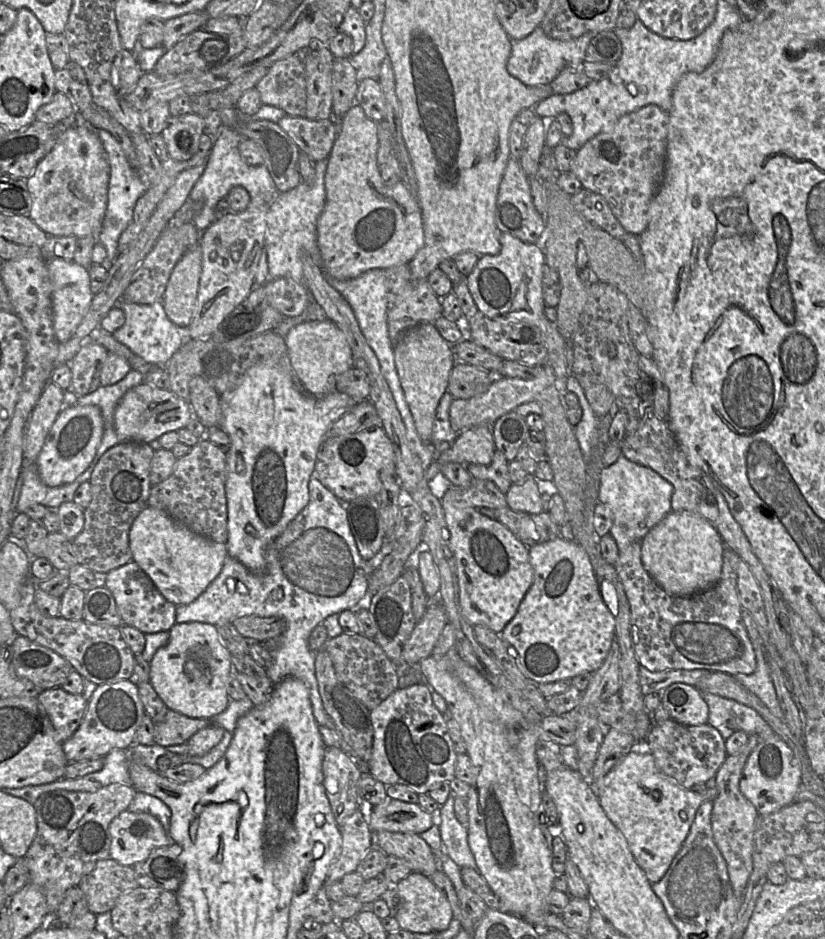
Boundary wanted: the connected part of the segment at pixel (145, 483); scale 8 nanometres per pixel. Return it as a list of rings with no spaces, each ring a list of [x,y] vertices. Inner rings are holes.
[[[121,442],[98,461],[89,480],[92,499],[84,510],[84,527],[73,539],[80,565],[94,573],[108,573],[132,561],[129,533],[135,519],[148,506],[154,453],[149,443]]]

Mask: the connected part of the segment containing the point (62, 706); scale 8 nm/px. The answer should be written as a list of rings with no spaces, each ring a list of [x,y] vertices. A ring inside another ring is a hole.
[[[61,687],[43,690],[37,700],[45,709],[61,743],[74,735],[88,705],[82,694],[70,694]]]

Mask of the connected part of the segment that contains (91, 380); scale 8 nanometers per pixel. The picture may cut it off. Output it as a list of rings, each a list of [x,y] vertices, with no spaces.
[[[84,343],[70,363],[70,390],[77,398],[90,394],[100,385],[100,373],[109,352],[99,344]]]

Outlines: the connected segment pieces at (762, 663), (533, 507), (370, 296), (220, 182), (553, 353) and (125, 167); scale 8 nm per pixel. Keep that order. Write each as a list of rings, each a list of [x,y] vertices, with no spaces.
[[[755,649],[756,669],[752,674],[736,674],[733,677],[746,689],[755,694],[770,710],[770,712],[784,720],[784,713],[777,698],[772,682],[770,668],[765,654],[761,649]]]
[[[528,476],[523,482],[511,485],[506,494],[507,506],[513,511],[539,514],[543,511],[537,478]]]
[[[383,269],[369,270],[360,276],[349,280],[338,280],[326,274],[323,270],[328,283],[337,290],[351,306],[360,330],[366,339],[366,342],[376,354],[383,376],[390,388],[395,400],[397,409],[402,417],[407,432],[407,439],[412,444],[416,454],[421,460],[424,470],[437,459],[437,454],[449,449],[453,443],[442,441],[441,443],[426,443],[422,441],[416,430],[414,418],[405,399],[403,389],[398,377],[395,365],[395,345],[391,342],[388,333],[387,324],[387,290],[386,280]]]
[[[222,127],[214,138],[213,147],[208,162],[201,177],[196,181],[189,193],[188,199],[192,202],[201,203],[202,209],[193,217],[193,224],[200,232],[204,232],[217,219],[217,205],[219,201],[226,198],[229,191],[235,186],[245,188],[250,198],[262,198],[265,202],[271,203],[279,194],[276,185],[266,166],[248,165],[240,156],[239,143],[243,137],[229,127]]]
[[[501,232],[498,235],[501,251],[497,255],[480,256],[473,271],[466,277],[468,289],[479,311],[500,322],[524,321],[537,326],[547,349],[547,363],[553,368],[559,384],[559,396],[564,397],[568,377],[566,365],[566,339],[560,334],[555,322],[545,316],[542,291],[542,267],[545,256],[541,244],[525,243],[518,238]]]
[[[103,129],[96,130],[96,132],[107,154],[110,166],[107,207],[97,240],[105,247],[106,261],[110,264],[119,255],[119,237],[131,222],[135,204],[147,190],[148,184],[142,174],[139,174],[130,166],[123,150],[112,134]]]

